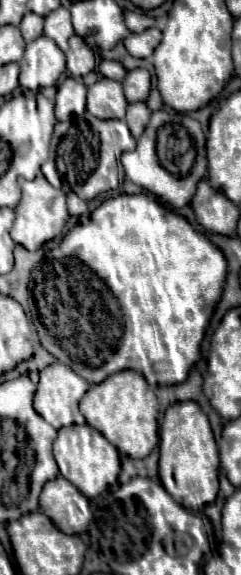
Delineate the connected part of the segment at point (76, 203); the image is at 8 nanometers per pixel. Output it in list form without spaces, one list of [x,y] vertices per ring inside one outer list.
[[[67,194],[67,208],[71,216],[81,216],[87,212],[87,202],[81,200],[77,194]]]

